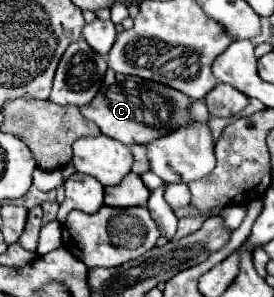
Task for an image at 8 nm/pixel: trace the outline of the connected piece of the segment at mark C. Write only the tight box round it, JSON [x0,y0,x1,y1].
[80,70,190,146]

